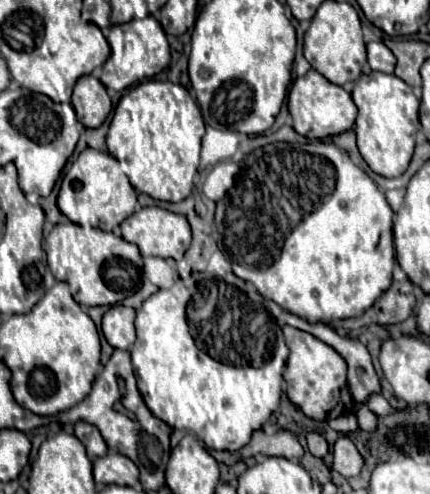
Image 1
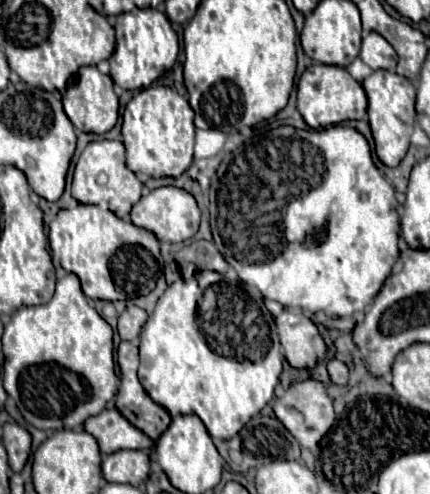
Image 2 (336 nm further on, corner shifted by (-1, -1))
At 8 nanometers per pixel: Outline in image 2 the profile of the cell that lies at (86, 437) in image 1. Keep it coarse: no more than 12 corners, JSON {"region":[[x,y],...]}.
{"region":[[114,406],[84,422],[100,452],[150,450]]}

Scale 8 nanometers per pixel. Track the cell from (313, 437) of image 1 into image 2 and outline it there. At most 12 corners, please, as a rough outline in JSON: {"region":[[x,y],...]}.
{"region":[[316,380],[292,384],[276,418],[302,448],[316,450],[334,424]]}

